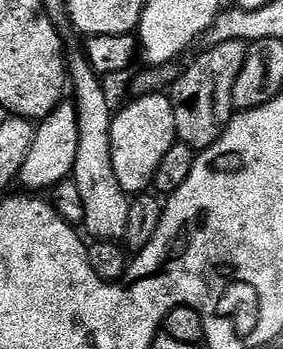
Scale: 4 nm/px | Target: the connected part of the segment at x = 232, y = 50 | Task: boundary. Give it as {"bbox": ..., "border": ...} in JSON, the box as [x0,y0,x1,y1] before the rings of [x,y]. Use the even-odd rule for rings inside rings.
{"bbox":[169,40,249,150],"border":[[[232,40],[206,47],[171,85],[169,101],[175,110],[175,130],[177,139],[194,150],[204,150],[212,146],[225,132],[225,127],[235,115],[233,87],[239,70],[247,58],[249,44],[244,40]]]}

